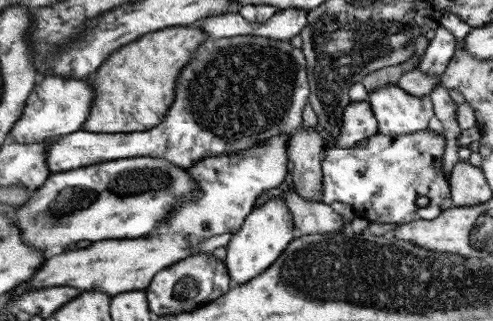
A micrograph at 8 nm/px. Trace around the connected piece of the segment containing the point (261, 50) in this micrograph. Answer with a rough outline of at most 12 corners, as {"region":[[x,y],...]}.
{"region":[[206,38],[165,121],[57,137],[50,173],[125,157],[190,168],[297,131],[302,49]]}

